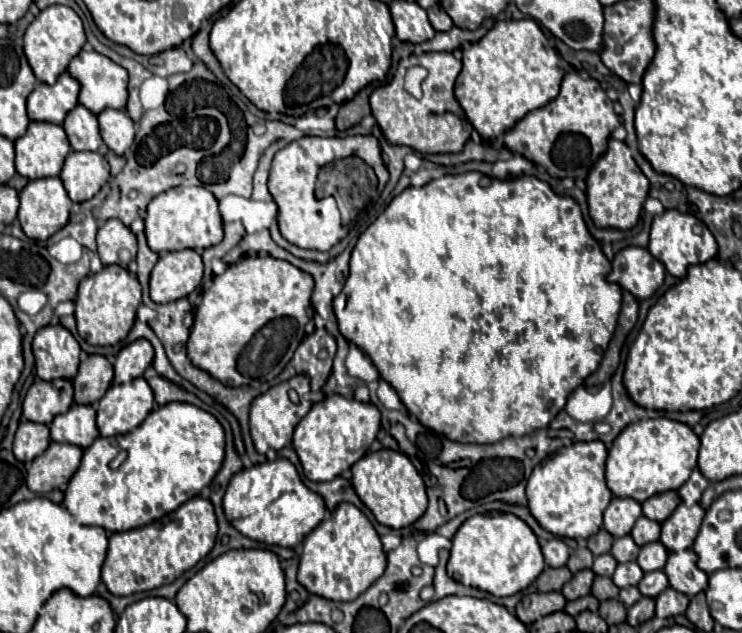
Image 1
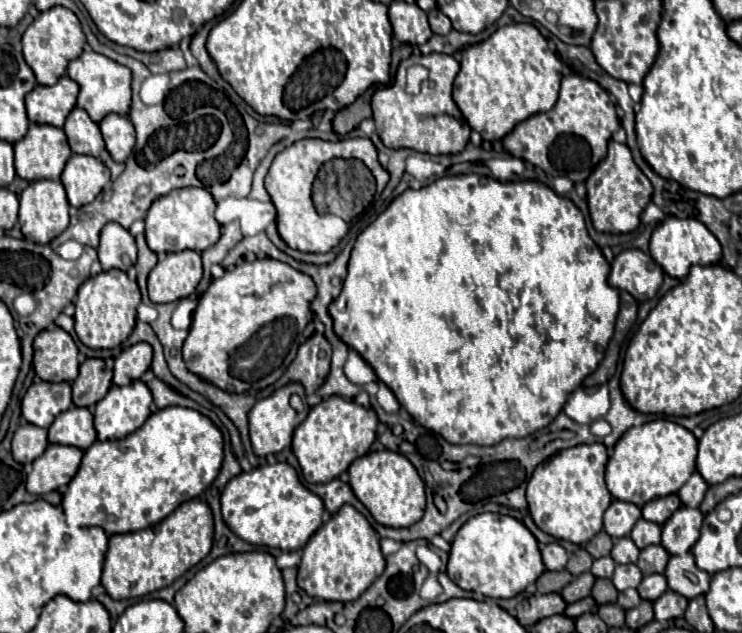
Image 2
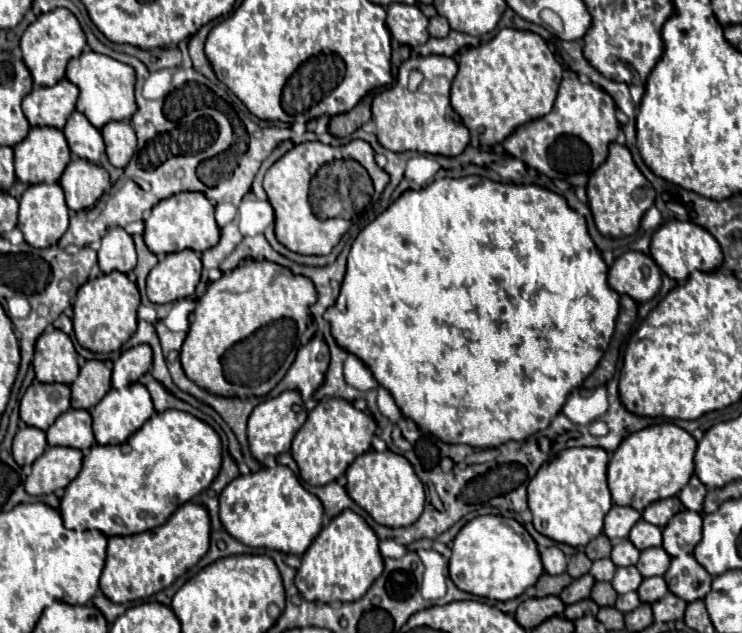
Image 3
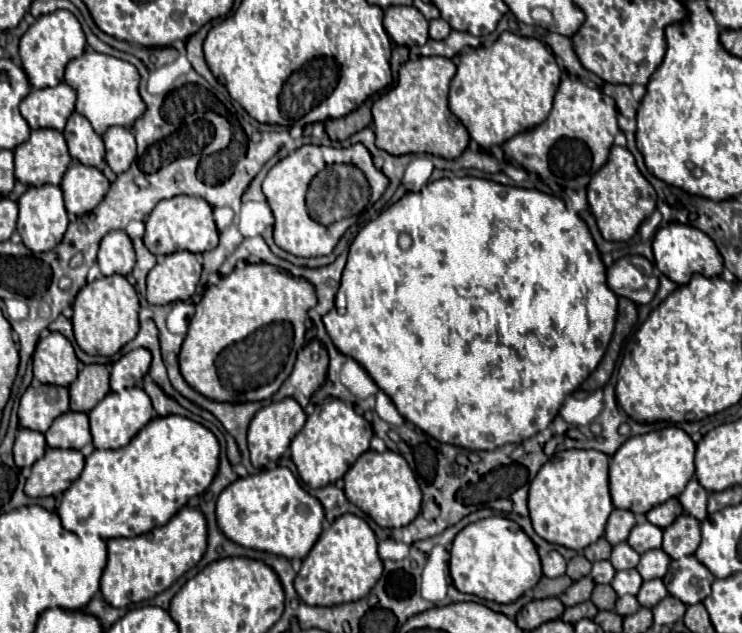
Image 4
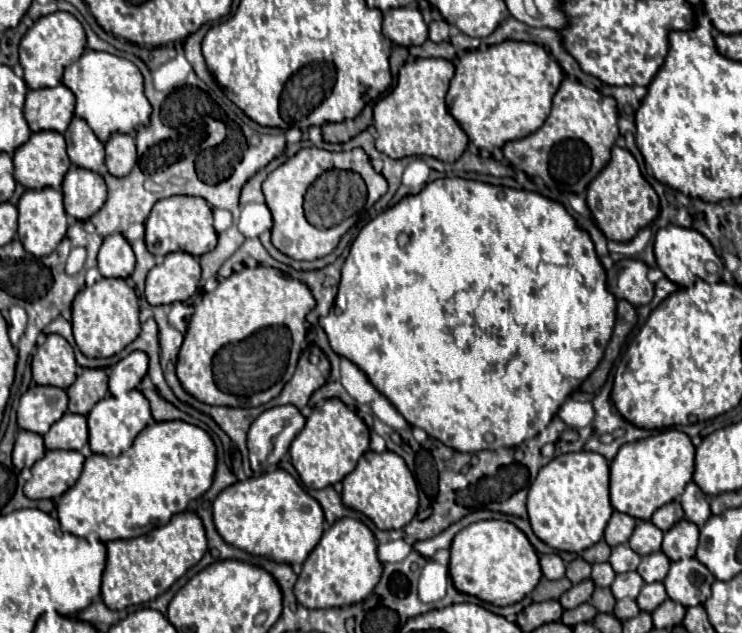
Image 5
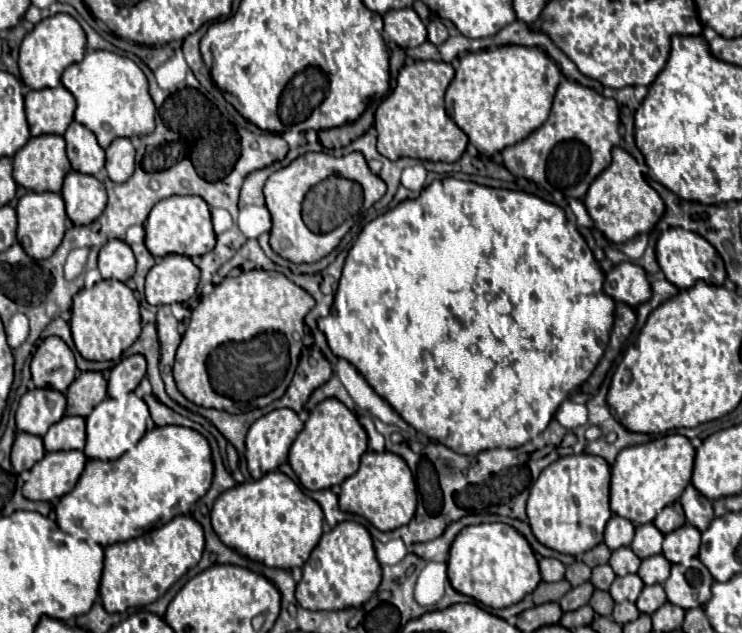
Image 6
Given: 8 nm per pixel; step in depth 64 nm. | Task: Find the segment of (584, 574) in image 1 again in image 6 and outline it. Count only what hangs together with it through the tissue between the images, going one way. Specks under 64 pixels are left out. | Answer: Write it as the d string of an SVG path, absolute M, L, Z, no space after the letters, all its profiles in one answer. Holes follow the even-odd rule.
M584 582L584 584L580 584L580 586L572 588L568 594L564 594L564 596L562 596L562 600L560 600L558 604L560 604L560 608L562 608L564 612L576 610L576 608L580 608L580 606L588 604L588 600L590 600L592 592L594 592L594 586L592 586L590 582Z

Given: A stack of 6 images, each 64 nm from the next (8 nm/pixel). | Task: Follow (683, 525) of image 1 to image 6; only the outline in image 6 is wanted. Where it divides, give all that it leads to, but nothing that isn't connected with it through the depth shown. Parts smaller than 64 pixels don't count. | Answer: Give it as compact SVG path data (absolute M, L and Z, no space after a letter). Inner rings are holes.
M690 524L664 536L662 554L672 564L678 564L678 562L684 562L684 560L698 556L698 550L700 550L700 532Z

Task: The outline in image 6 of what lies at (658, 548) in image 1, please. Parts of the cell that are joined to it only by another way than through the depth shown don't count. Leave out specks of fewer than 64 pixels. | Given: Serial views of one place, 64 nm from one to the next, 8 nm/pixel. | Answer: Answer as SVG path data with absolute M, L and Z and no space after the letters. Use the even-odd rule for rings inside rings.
M662 554L644 558L640 564L640 570L638 570L638 576L644 580L646 586L664 584L666 578L670 576L670 562Z

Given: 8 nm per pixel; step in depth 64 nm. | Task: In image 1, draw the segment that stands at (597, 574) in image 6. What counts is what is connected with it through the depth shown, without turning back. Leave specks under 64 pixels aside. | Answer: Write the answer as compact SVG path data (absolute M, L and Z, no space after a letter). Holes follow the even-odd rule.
M602 554L602 556L594 558L592 572L598 574L598 576L612 576L614 570L616 570L616 566L618 566L618 562L614 560L612 554Z

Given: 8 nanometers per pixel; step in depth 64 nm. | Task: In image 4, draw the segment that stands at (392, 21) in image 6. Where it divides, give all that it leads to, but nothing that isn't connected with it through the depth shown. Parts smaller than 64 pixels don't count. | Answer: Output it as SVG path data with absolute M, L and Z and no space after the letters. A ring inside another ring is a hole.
M414 6L388 8L384 12L383 26L396 45L424 46L428 40L428 22Z

